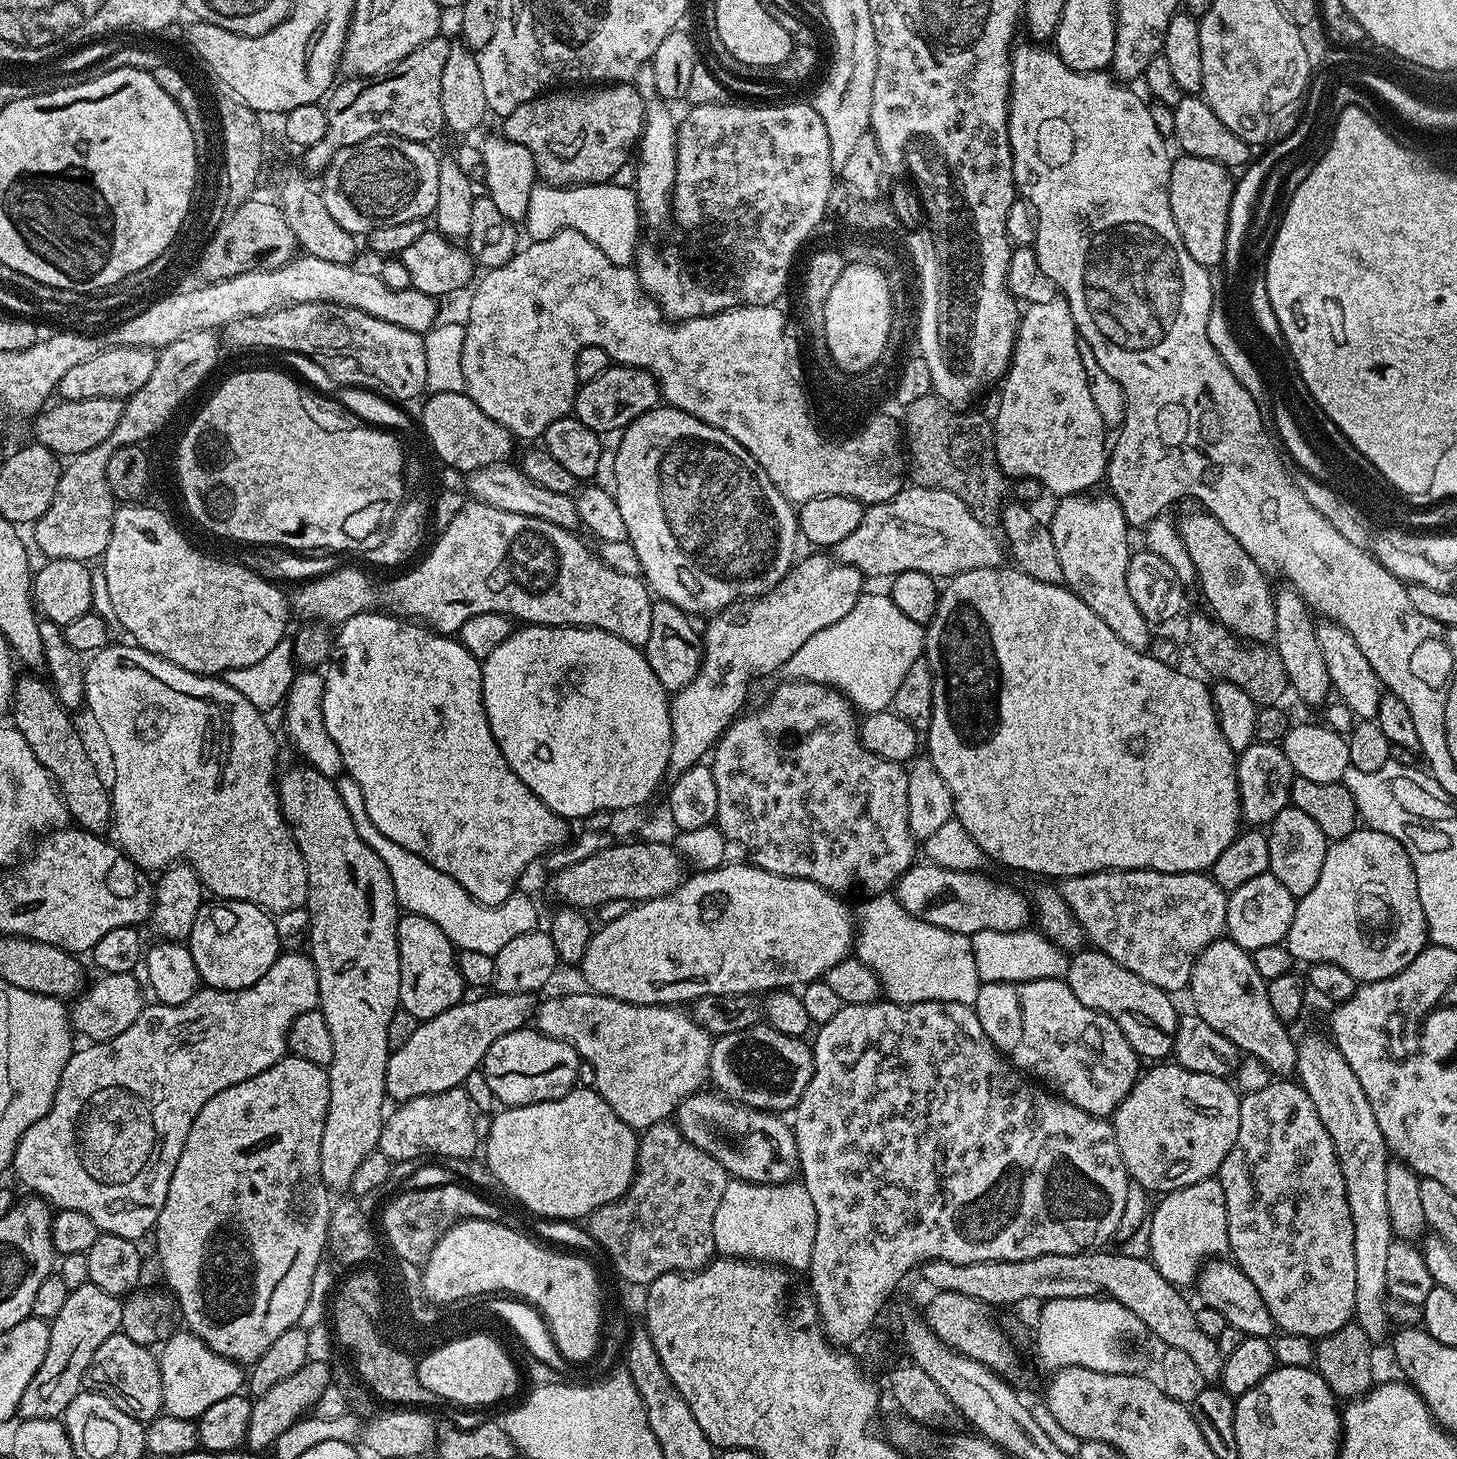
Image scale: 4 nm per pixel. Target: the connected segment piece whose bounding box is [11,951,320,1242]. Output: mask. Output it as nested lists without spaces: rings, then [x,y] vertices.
[[[285,951],[274,962],[274,966],[270,966],[270,970],[266,970],[266,974],[262,974],[262,978],[254,982],[254,986],[233,992],[205,987],[197,992],[194,998],[190,998],[190,1002],[178,1006],[159,1002],[149,1003],[142,1010],[142,1014],[134,1018],[134,1023],[126,1030],[122,1030],[122,1034],[118,1034],[112,1040],[89,1043],[87,1045],[89,1048],[77,1047],[66,1062],[66,1070],[62,1070],[62,1082],[58,1082],[58,1090],[54,1094],[54,1102],[50,1110],[42,1118],[38,1118],[38,1122],[34,1122],[30,1130],[22,1134],[14,1150],[11,1171],[16,1172],[17,1178],[29,1188],[27,1191],[42,1200],[47,1200],[53,1209],[82,1210],[82,1214],[89,1216],[100,1227],[101,1233],[109,1232],[118,1234],[118,1238],[143,1241],[143,1236],[147,1232],[149,1235],[155,1229],[158,1214],[162,1214],[162,1206],[166,1206],[166,1190],[170,1190],[170,1178],[174,1178],[174,1166],[178,1166],[182,1146],[186,1146],[186,1134],[190,1134],[190,1126],[194,1126],[194,1118],[198,1118],[198,1110],[202,1110],[202,1106],[206,1106],[206,1102],[210,1102],[214,1094],[230,1086],[238,1086],[238,1082],[246,1082],[246,1078],[254,1078],[254,1074],[262,1074],[262,1070],[270,1070],[270,1066],[284,1059],[288,1052],[288,1028],[294,1022],[294,1018],[298,1018],[298,1014],[313,1011],[319,1005],[318,974],[314,970],[314,962],[311,955],[301,952]]]

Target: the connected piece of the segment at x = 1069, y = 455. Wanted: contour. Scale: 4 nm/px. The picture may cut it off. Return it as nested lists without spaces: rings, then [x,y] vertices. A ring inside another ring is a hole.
[[[1052,294],[1049,300],[1040,300],[1028,309],[1025,307],[1016,330],[1012,362],[999,385],[1000,405],[996,408],[996,420],[994,416],[996,463],[1005,476],[1037,480],[1045,493],[1053,492],[1056,498],[1095,489],[1092,487],[1105,479],[1110,459],[1106,444],[1104,448],[1106,425],[1102,414],[1098,414],[1098,406],[1094,406],[1094,398],[1090,398],[1090,386],[1080,357],[1081,343],[1070,306],[1063,296]]]

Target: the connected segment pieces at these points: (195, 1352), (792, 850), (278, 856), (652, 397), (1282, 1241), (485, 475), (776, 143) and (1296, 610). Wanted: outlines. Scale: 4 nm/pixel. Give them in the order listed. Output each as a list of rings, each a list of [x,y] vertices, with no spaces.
[[[176,1330],[163,1341],[164,1353],[159,1353],[162,1374],[163,1411],[174,1418],[197,1421],[214,1402],[237,1395],[245,1387],[246,1372],[234,1360],[220,1356],[206,1342],[202,1342],[193,1332]]]
[[[789,679],[788,684],[780,684],[768,696],[768,701],[753,712],[745,711],[737,715],[732,725],[720,735],[715,748],[710,753],[710,767],[714,774],[714,786],[718,790],[718,814],[715,823],[728,842],[741,844],[748,851],[747,859],[757,868],[770,874],[802,878],[822,886],[828,892],[834,892],[841,898],[848,898],[851,892],[863,894],[884,894],[895,885],[900,875],[912,867],[918,856],[918,844],[910,830],[910,822],[906,818],[906,782],[908,774],[904,764],[895,764],[892,760],[884,760],[878,754],[866,750],[860,740],[858,712],[851,700],[837,688],[828,684],[815,684],[809,680]]]
[[[115,643],[97,651],[95,655],[91,657],[93,660],[89,659],[87,661],[84,669],[84,704],[90,709],[90,711],[94,712],[94,717],[98,718],[98,722],[101,723],[103,733],[105,733],[107,737],[107,744],[110,746],[114,758],[115,777],[113,784],[110,787],[110,795],[112,798],[112,824],[114,825],[114,832],[116,828],[117,838],[115,837],[115,839],[118,841],[120,851],[123,852],[129,860],[134,861],[137,868],[141,870],[149,870],[148,868],[163,870],[177,862],[186,863],[190,865],[190,867],[196,869],[201,885],[203,885],[213,897],[221,900],[241,900],[242,902],[258,904],[269,914],[277,914],[276,912],[292,912],[295,908],[303,909],[308,903],[308,875],[306,874],[306,866],[304,865],[304,856],[298,850],[298,846],[292,837],[292,829],[289,828],[288,823],[284,821],[284,815],[280,812],[278,784],[274,779],[274,776],[272,780],[272,771],[276,768],[276,736],[270,729],[268,729],[268,724],[264,721],[267,720],[265,713],[258,711],[250,702],[246,702],[246,698],[242,698],[242,694],[238,694],[238,690],[234,690],[234,686],[230,686],[225,680],[223,680],[223,678],[217,678],[215,676],[199,676],[197,672],[182,670],[182,666],[178,666],[174,662],[170,662],[161,656],[150,654],[145,648],[133,646],[131,643],[128,643],[129,645],[114,644]]]
[[[616,364],[609,366],[605,372],[598,374],[598,378],[594,378],[590,382],[580,384],[574,392],[574,415],[576,419],[582,422],[582,426],[590,426],[590,430],[607,434],[607,432],[619,433],[627,428],[630,422],[634,422],[642,414],[646,414],[652,408],[657,407],[661,403],[660,382],[652,375],[651,372],[642,370],[641,368],[630,368],[627,364]]]
[[[1276,1078],[1273,1084],[1264,1084],[1253,1092],[1244,1092],[1240,1098],[1240,1121],[1238,1122],[1238,1142],[1234,1142],[1234,1150],[1226,1154],[1226,1162],[1222,1162],[1218,1179],[1226,1194],[1226,1222],[1228,1223],[1228,1252],[1236,1267],[1241,1268],[1254,1282],[1254,1290],[1266,1302],[1266,1310],[1270,1310],[1272,1323],[1281,1333],[1319,1338],[1334,1334],[1334,1330],[1342,1330],[1354,1316],[1354,1286],[1356,1271],[1354,1270],[1354,1218],[1350,1218],[1350,1202],[1346,1198],[1346,1182],[1342,1178],[1340,1163],[1334,1150],[1334,1142],[1330,1142],[1330,1134],[1326,1134],[1326,1126],[1322,1126],[1322,1118],[1318,1118],[1318,1110],[1314,1110],[1314,1102],[1310,1102],[1310,1094],[1295,1079]]]
[[[515,463],[491,464],[467,473],[466,492],[473,501],[489,504],[498,510],[506,510],[510,514],[526,514],[530,518],[542,518],[554,526],[562,526],[569,530],[581,527],[576,502],[572,496],[558,494],[555,490],[546,490],[546,486],[538,486],[538,482],[530,482],[526,474],[521,472]]]
[[[727,102],[725,104],[716,105],[698,105],[689,107],[688,113],[685,114],[684,120],[679,121],[676,129],[676,173],[674,174],[674,186],[672,187],[672,202],[670,205],[671,219],[676,219],[676,224],[682,231],[688,232],[688,240],[697,248],[700,253],[697,256],[687,256],[680,248],[644,248],[639,249],[638,255],[634,260],[636,276],[640,280],[640,287],[649,296],[661,312],[669,321],[679,322],[681,320],[689,320],[690,318],[698,318],[699,316],[709,316],[715,312],[725,312],[731,308],[745,308],[746,306],[766,306],[767,304],[776,304],[779,301],[779,296],[783,294],[784,287],[788,284],[788,275],[792,272],[792,263],[796,260],[796,251],[807,242],[812,236],[812,231],[823,222],[824,216],[828,212],[828,199],[830,198],[830,190],[834,183],[834,169],[832,167],[832,159],[830,158],[830,138],[826,138],[826,122],[822,122],[822,118],[818,114],[818,110],[811,103],[808,104],[764,104],[761,108],[751,108],[748,104],[734,104]]]
[[[1284,586],[1281,592],[1277,591],[1274,596],[1274,651],[1280,656],[1280,661],[1284,667],[1284,675],[1288,677],[1291,691],[1296,691],[1296,696],[1304,704],[1320,704],[1333,691],[1330,674],[1327,673],[1325,659],[1322,649],[1318,644],[1318,634],[1316,633],[1317,621],[1314,620],[1314,613],[1308,607],[1308,603],[1290,586]]]

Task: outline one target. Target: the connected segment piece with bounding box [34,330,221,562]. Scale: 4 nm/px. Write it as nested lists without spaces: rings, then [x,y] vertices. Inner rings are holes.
[[[212,330],[191,332],[178,338],[178,342],[170,342],[165,348],[159,349],[154,374],[150,374],[142,390],[128,397],[122,418],[118,418],[118,426],[114,426],[114,432],[108,440],[94,446],[94,450],[86,450],[86,454],[71,457],[63,465],[58,490],[54,490],[54,502],[50,502],[50,510],[46,510],[46,514],[42,514],[42,518],[34,525],[39,555],[48,560],[85,562],[92,562],[95,556],[96,559],[103,557],[110,542],[112,519],[118,507],[116,496],[106,478],[110,454],[114,454],[116,448],[150,439],[175,414],[176,407],[211,374],[220,356],[221,341],[218,336],[216,341],[216,336],[217,333]]]

